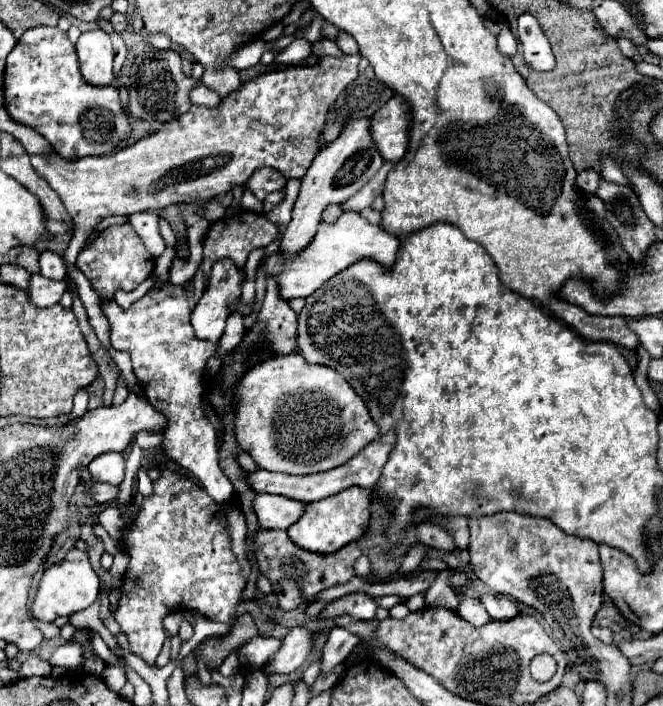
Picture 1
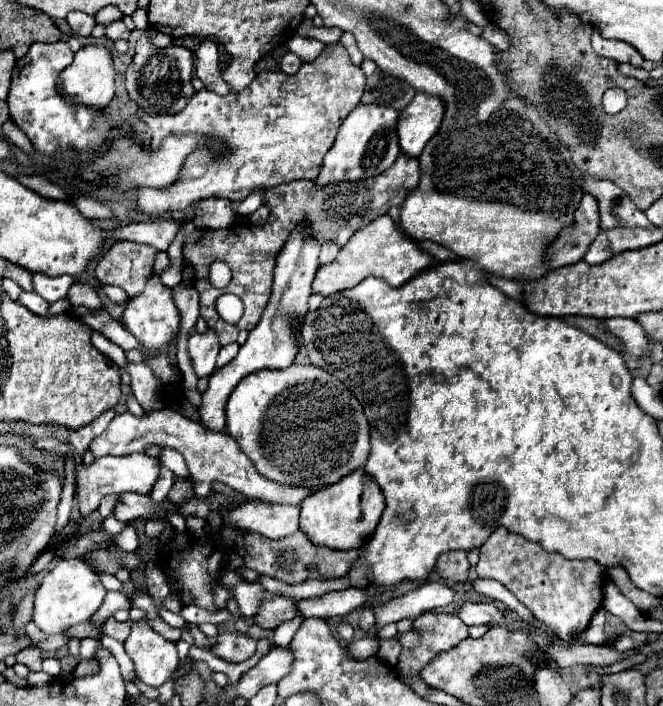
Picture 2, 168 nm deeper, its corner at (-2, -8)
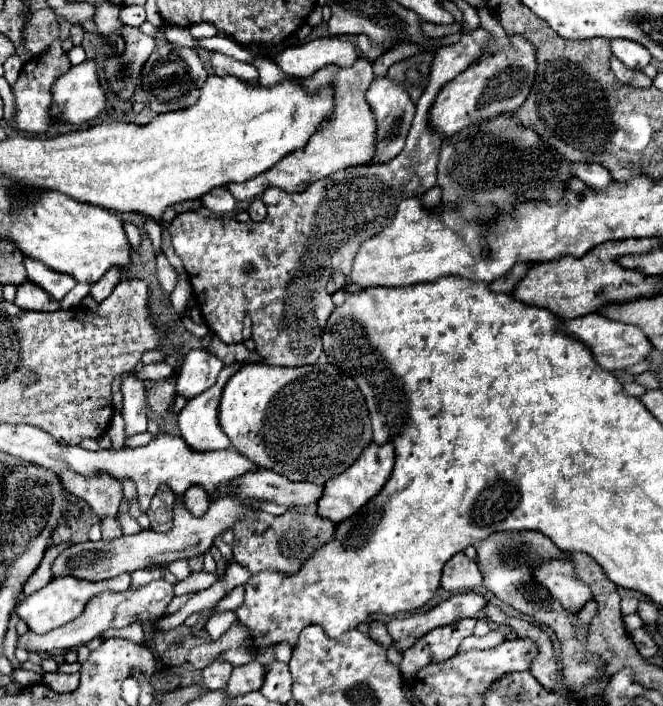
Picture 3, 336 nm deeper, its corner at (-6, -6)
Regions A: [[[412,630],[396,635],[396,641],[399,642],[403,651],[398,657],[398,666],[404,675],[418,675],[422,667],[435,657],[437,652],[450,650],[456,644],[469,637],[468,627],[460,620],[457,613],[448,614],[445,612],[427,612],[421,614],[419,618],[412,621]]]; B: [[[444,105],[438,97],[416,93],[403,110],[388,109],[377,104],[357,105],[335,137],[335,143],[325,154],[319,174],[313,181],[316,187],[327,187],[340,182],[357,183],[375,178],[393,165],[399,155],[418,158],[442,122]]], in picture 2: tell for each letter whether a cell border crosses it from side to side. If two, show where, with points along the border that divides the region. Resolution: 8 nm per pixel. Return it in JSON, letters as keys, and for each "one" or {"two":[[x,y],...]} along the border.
{"A":{"two":[[413,629],[421,636],[420,643],[415,648],[403,649]]},"B":{"two":[[399,111],[395,133],[397,148],[401,154]]}}

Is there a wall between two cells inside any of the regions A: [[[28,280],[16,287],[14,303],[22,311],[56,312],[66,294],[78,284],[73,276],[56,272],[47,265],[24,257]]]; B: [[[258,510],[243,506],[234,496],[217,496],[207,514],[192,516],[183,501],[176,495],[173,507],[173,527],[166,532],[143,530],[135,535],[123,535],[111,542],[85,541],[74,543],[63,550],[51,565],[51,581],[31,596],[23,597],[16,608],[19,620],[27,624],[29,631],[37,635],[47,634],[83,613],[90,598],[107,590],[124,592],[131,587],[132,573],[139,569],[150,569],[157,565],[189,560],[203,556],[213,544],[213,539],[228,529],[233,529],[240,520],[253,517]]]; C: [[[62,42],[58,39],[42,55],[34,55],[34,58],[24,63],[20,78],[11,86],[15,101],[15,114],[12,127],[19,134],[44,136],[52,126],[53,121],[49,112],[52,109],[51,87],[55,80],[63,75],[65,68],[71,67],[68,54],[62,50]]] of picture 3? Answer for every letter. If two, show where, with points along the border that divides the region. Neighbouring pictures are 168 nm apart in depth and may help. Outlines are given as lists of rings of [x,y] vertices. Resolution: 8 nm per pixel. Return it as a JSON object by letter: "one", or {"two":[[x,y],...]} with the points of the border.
{"A":{"two":[[28,280],[32,280],[40,285],[58,301]]},"B":{"two":[[131,573],[125,571],[102,582],[90,582],[72,575],[52,579]]},"C":"one"}

